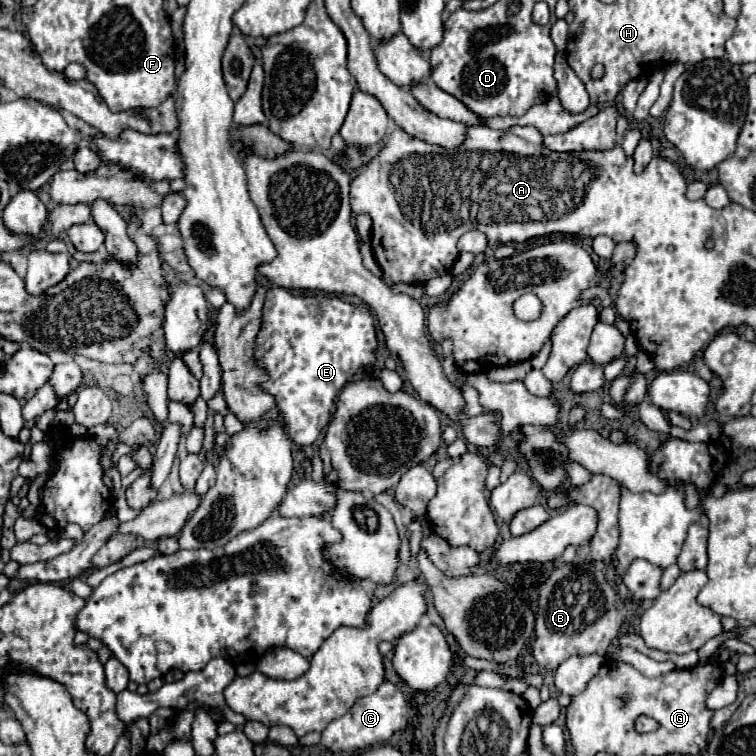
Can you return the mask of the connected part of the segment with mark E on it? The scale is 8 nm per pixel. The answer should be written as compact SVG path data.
M282 287L268 289L252 351L256 367L268 373L262 391L276 399L282 425L296 445L316 443L346 383L376 365L376 349L376 323L368 305L352 305L330 293L294 295Z

